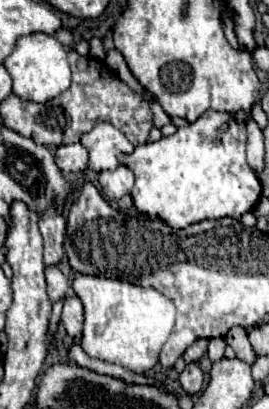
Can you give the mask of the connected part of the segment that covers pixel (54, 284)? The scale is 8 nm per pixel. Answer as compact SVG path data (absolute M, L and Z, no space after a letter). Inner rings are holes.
M58 265L46 267L46 283L48 283L48 297L50 297L52 303L56 303L56 301L66 297L66 289L68 289L70 281L62 275Z

